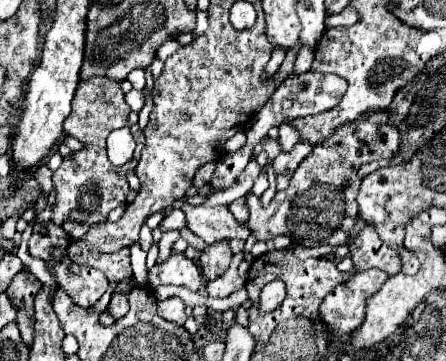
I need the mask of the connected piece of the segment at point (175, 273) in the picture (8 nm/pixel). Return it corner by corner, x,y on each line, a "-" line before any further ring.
183,254
169,256
169,260
163,262
161,266
153,266
149,270
147,280
153,288
159,284
175,284
175,286
185,286
191,292
197,292
199,286
207,282
199,270
199,264
187,260

